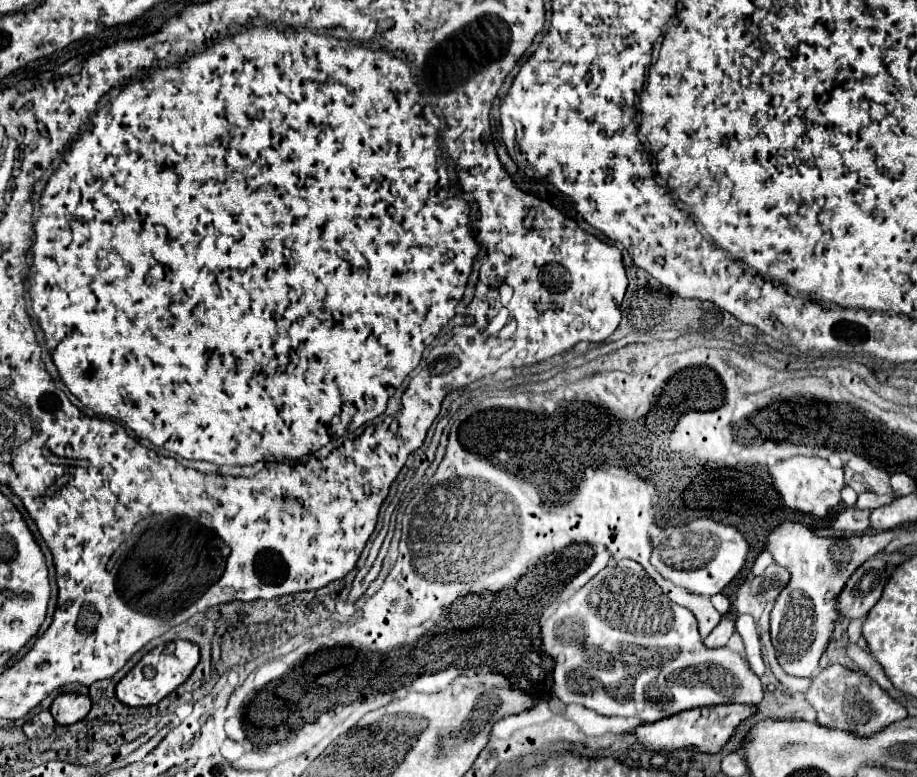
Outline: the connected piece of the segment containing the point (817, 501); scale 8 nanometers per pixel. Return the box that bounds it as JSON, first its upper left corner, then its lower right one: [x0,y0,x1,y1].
[770,457,844,517]

